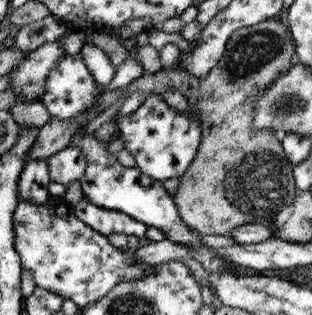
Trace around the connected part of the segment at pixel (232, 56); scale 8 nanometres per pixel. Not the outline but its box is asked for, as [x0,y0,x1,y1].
[26,20,296,236]

